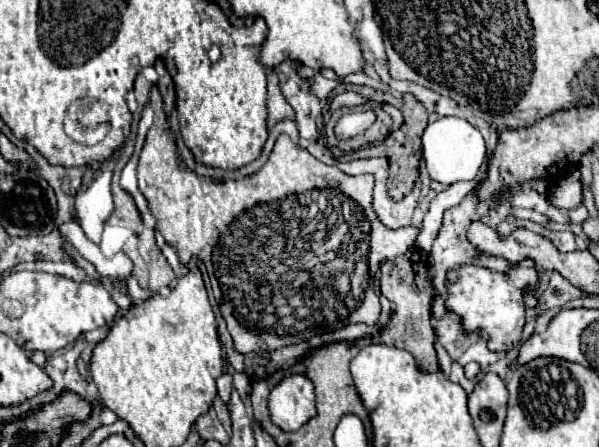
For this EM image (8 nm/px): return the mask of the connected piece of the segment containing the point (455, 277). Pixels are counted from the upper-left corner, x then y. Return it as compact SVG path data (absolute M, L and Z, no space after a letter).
M523 259L519 263L511 263L505 273L497 273L497 271L481 267L481 265L459 265L457 269L447 271L449 297L445 301L445 309L455 313L461 319L463 329L467 333L473 333L473 331L483 333L487 337L489 351L509 351L511 347L515 347L521 341L521 333L523 333L523 325L525 325L523 297L527 293L533 293L537 287L539 287L539 271L537 271L533 259Z

